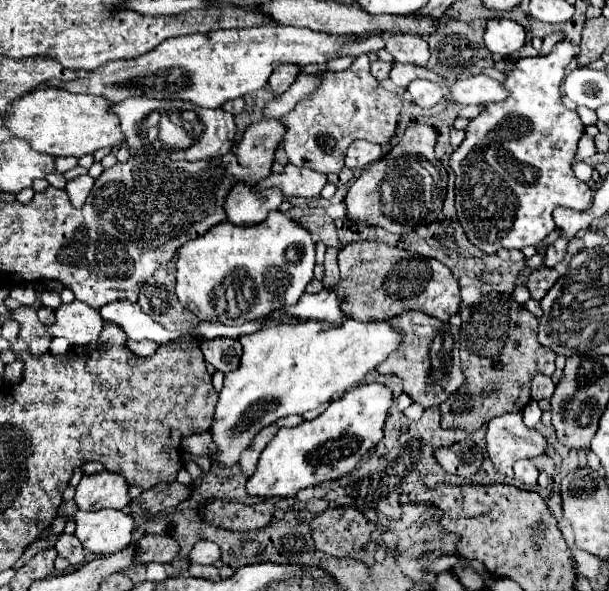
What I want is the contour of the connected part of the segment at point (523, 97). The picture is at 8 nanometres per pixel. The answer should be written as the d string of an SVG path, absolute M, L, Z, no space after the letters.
M563 39L563 41L559 41L559 43L551 49L549 55L519 59L519 61L513 65L513 71L511 71L511 75L507 77L507 81L503 83L505 89L511 91L511 95L509 95L505 101L501 101L501 103L489 103L483 113L479 113L475 119L471 119L471 123L469 123L467 129L465 129L465 133L467 133L467 135L465 135L465 141L455 149L455 153L453 153L451 159L449 159L449 165L453 167L453 171L455 171L455 175L457 175L457 179L455 179L455 207L457 207L457 217L459 217L461 225L463 225L469 241L471 241L475 247L479 247L481 251L485 251L485 253L497 253L497 251L499 251L499 245L505 247L505 249L523 249L523 247L527 247L527 245L541 245L541 241L555 229L553 211L555 211L557 207L565 207L565 209L589 209L589 205L591 205L593 191L589 189L587 183L577 181L575 175L573 175L573 171L571 171L571 163L573 163L573 159L575 159L575 155L577 155L577 143L579 143L579 139L585 135L585 125L581 123L581 119L579 119L579 115L577 115L575 111L569 111L567 107L563 107L563 103L561 103L561 93L559 93L561 81L563 81L563 77L565 77L565 67L573 61L575 49L577 49L575 43L571 43L569 39Z

